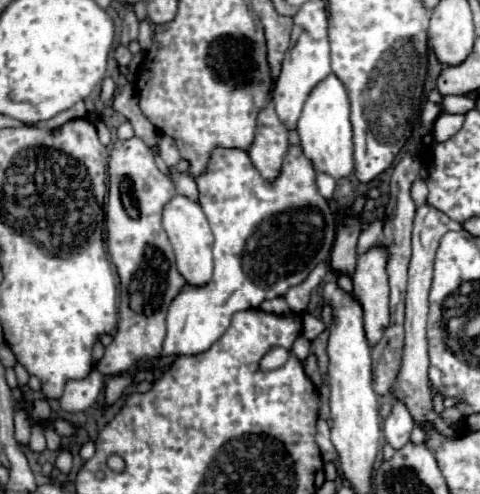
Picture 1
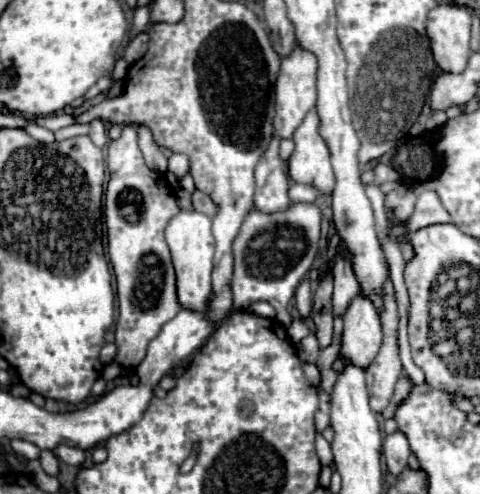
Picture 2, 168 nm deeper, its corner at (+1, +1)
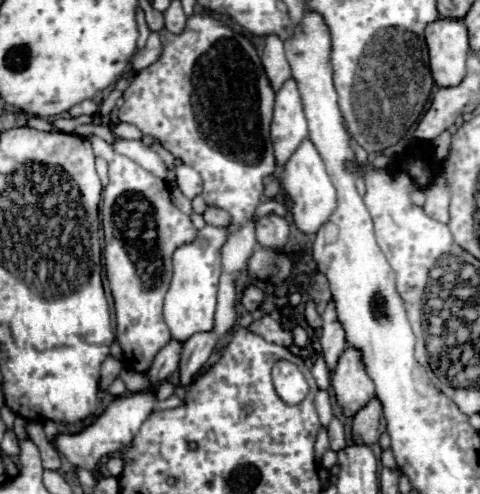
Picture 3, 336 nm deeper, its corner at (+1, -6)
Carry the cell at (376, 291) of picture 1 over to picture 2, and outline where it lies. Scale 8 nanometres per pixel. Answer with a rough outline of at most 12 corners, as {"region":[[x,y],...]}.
{"region":[[358,293],[346,313],[342,355],[366,369],[382,343],[380,311]]}

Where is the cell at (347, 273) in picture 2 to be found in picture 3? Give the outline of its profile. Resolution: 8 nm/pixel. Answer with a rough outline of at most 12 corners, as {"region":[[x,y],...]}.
{"region":[[330,302],[322,314],[322,348],[334,372],[344,348],[344,330]]}

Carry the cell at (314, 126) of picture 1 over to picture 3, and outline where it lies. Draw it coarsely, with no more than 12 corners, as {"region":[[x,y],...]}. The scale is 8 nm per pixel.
{"region":[[304,140],[282,188],[294,224],[316,234],[336,208],[318,150]]}

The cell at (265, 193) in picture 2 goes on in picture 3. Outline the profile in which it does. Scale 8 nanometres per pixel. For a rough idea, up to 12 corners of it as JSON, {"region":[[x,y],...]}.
{"region":[[266,216],[256,222],[260,246],[284,250],[290,234],[286,218]]}

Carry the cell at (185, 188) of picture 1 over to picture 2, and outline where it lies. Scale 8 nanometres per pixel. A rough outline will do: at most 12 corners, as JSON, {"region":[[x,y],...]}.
{"region":[[192,193],[192,205],[196,211],[214,217],[214,201],[202,193]]}

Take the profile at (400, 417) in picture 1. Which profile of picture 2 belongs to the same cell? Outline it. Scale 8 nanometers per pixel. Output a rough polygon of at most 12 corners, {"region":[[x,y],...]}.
{"region":[[404,433],[386,435],[382,447],[388,471],[402,473],[410,445]]}

